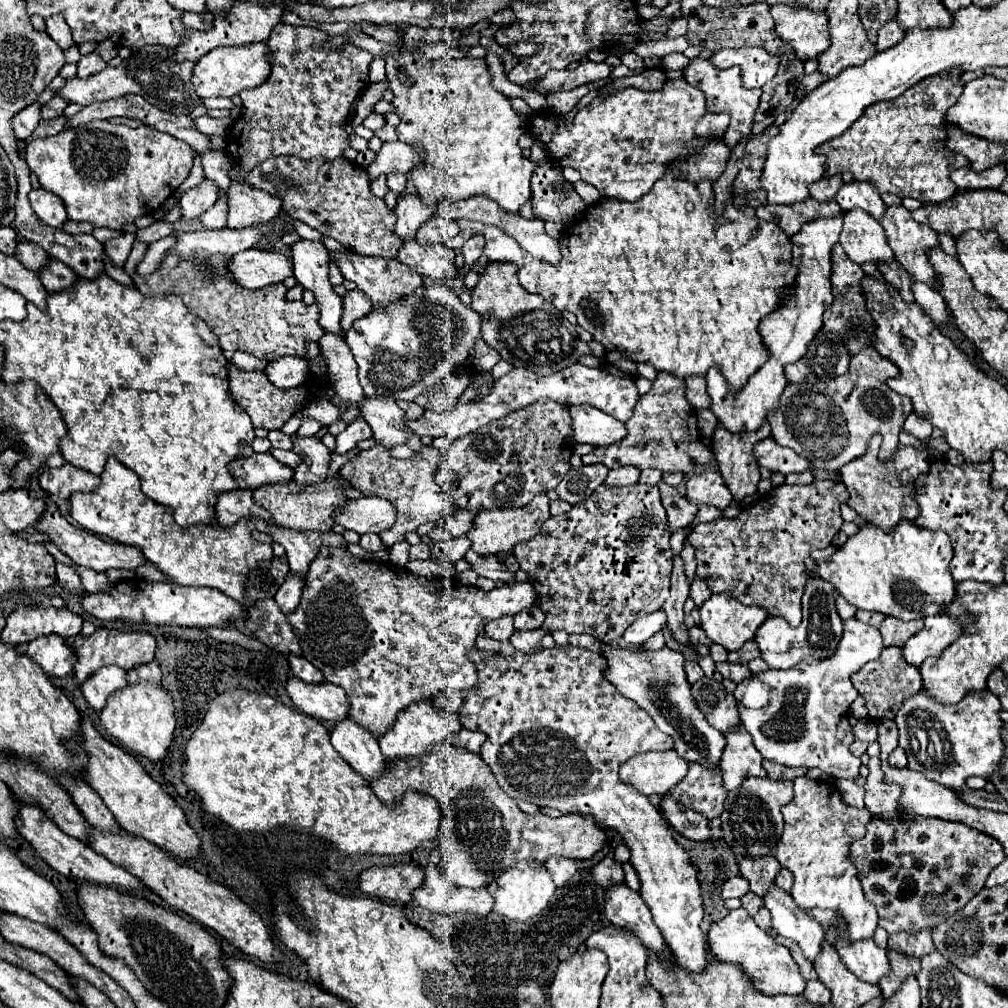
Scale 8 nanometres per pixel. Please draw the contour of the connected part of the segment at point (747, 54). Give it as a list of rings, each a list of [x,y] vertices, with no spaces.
[[[731,48],[717,50],[711,56],[711,62],[717,68],[739,66],[743,74],[743,84],[747,88],[761,88],[765,82],[773,80],[779,68],[779,56],[769,54],[763,48]]]

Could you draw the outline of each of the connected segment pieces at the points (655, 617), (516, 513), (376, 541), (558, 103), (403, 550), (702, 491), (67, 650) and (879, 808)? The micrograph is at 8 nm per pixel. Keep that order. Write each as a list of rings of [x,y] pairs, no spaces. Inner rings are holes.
[[[657,610],[657,612],[653,612],[653,614],[647,614],[647,616],[643,616],[643,618],[637,618],[637,620],[625,630],[623,640],[625,640],[627,644],[631,644],[631,646],[641,646],[641,644],[645,644],[655,632],[663,630],[665,622],[667,622],[667,614],[665,614],[663,610]]]
[[[537,494],[527,506],[521,508],[507,508],[507,510],[483,510],[475,514],[473,526],[467,532],[467,538],[473,542],[471,550],[475,550],[481,556],[491,556],[499,552],[513,550],[519,542],[525,542],[539,534],[541,524],[549,518],[549,498],[547,494]]]
[[[363,534],[361,540],[359,540],[361,548],[367,550],[367,552],[379,552],[379,550],[387,550],[385,544],[381,542],[381,538],[377,534]]]
[[[593,82],[593,84],[585,84],[585,86],[579,86],[571,92],[559,92],[559,94],[549,94],[547,96],[547,106],[549,110],[555,110],[555,112],[569,112],[571,108],[577,106],[577,102],[589,92],[589,90],[597,90],[599,88],[599,82]]]
[[[403,540],[401,542],[395,543],[390,549],[389,561],[395,566],[403,568],[409,560],[409,551],[411,545]],[[403,564],[403,566],[401,566]]]
[[[703,470],[687,480],[687,498],[699,504],[713,504],[717,508],[727,508],[733,500],[719,470]]]
[[[47,634],[29,642],[27,654],[43,668],[45,674],[67,676],[75,666],[75,650],[71,650],[71,646],[67,646],[67,642],[57,634]]]
[[[869,758],[869,776],[865,782],[865,808],[873,816],[881,816],[883,812],[897,810],[899,804],[899,794],[901,790],[897,786],[885,784],[883,782],[883,770],[881,770],[881,760],[879,758]]]

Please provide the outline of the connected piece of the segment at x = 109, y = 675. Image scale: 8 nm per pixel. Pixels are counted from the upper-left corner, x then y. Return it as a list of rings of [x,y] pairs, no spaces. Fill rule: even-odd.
[[[107,666],[103,670],[97,670],[87,682],[83,682],[81,690],[87,702],[97,712],[101,712],[107,702],[107,696],[123,686],[127,686],[127,672],[119,670],[119,666]]]

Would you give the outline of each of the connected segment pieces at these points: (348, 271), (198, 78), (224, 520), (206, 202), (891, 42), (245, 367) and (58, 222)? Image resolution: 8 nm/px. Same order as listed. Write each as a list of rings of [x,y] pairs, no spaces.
[[[337,250],[337,252],[329,252],[329,254],[331,254],[331,262],[337,264],[343,278],[355,282],[357,288],[363,290],[373,300],[373,306],[387,306],[391,300],[399,300],[401,296],[411,294],[419,286],[423,286],[423,278],[419,278],[419,274],[415,274],[415,270],[407,270],[407,266],[403,266],[403,262],[399,262],[395,258],[361,256],[353,250],[345,250],[345,252]]]
[[[265,42],[211,50],[199,62],[195,62],[195,68],[193,68],[191,84],[195,86],[197,96],[199,98],[211,98],[211,96],[231,98],[231,96],[239,94],[245,88],[261,86],[267,80],[269,72],[271,72],[271,58],[269,58],[267,52],[271,52],[271,50]]]
[[[233,490],[233,492],[223,492],[217,498],[215,504],[215,516],[221,526],[233,526],[239,518],[251,516],[251,518],[271,518],[267,510],[255,504],[253,500],[253,490]]]
[[[205,178],[199,186],[187,190],[181,196],[181,210],[183,210],[183,218],[191,220],[191,218],[199,218],[207,208],[211,208],[215,204],[215,200],[219,198],[219,186]]]
[[[891,20],[891,22],[887,22],[887,26],[883,26],[879,30],[879,38],[877,38],[875,48],[877,50],[887,50],[887,48],[895,46],[903,36],[905,36],[905,30],[897,24],[897,20]]]
[[[235,352],[231,358],[231,364],[235,364],[235,368],[239,368],[243,372],[253,372],[253,370],[263,372],[267,366],[265,360],[259,360],[253,354],[245,354],[245,352]]]
[[[43,188],[39,190],[31,190],[29,192],[29,200],[31,200],[31,206],[35,210],[35,214],[49,226],[53,228],[61,228],[63,222],[67,220],[67,214],[65,214],[65,206],[63,206],[63,200]]]

